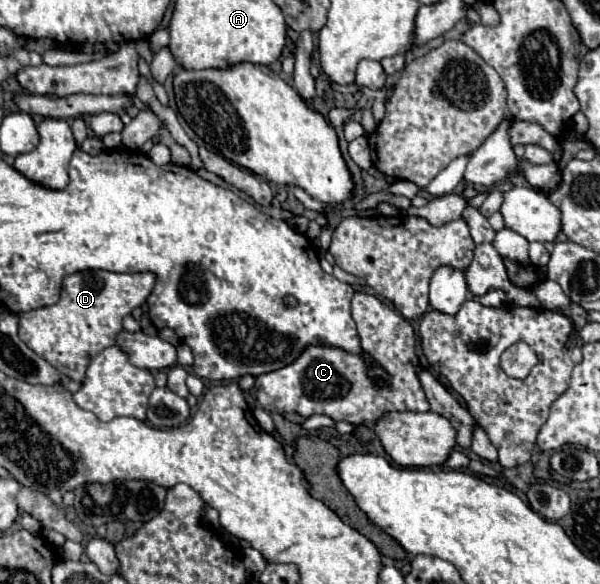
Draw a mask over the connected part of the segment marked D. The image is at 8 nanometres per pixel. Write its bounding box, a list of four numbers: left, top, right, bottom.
[19,270,155,382]

